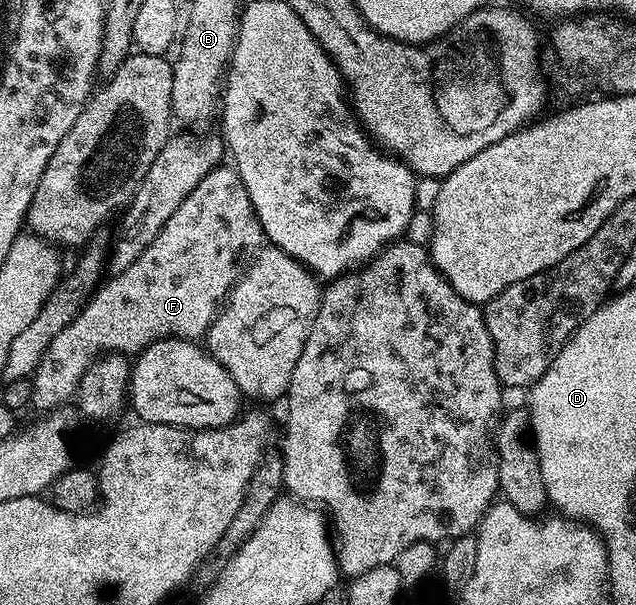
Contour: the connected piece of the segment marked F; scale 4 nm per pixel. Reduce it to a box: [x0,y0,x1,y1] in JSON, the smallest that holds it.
[31,165,264,413]

